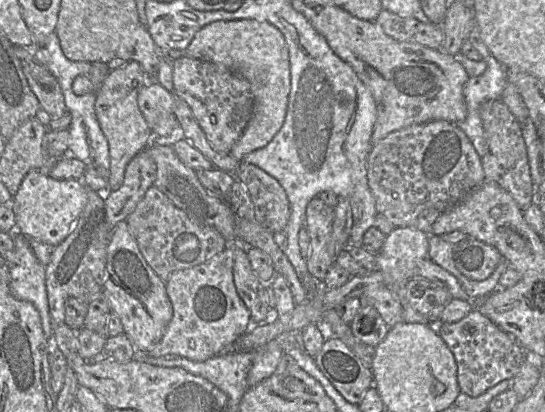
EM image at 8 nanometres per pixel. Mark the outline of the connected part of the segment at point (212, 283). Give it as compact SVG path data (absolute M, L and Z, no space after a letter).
M227 244L227 247L221 253L215 255L206 262L187 269L175 271L170 275L168 281L165 283L165 287L167 295L171 301L173 308L172 319L167 325L167 328L163 334L162 339L154 346L154 348L151 349L148 353L140 353L140 354L147 354L148 356L152 357L161 357L165 355L178 355L193 361L204 361L225 352L237 352L229 350L234 345L234 343L253 326L253 322L251 320L250 312L246 307L246 305L244 304L244 302L242 301L242 299L239 297L234 284L234 277L233 277L234 250L235 246L228 246Z

